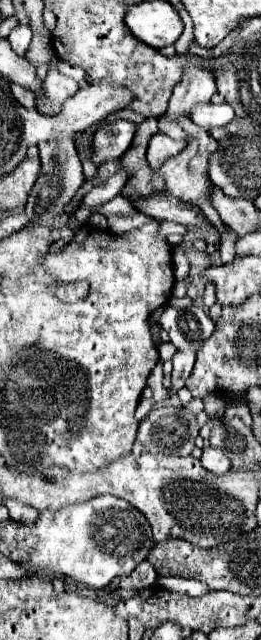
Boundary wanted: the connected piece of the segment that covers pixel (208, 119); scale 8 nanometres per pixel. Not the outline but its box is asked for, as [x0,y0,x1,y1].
[190,103,234,131]

